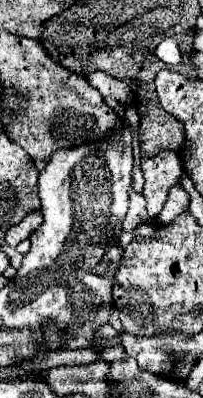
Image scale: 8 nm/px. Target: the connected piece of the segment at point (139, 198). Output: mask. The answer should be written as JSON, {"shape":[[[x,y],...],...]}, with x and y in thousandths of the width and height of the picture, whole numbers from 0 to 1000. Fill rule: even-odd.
{"shape":[[[650,477],[640,482],[640,523],[631,523],[631,538],[621,538],[611,578],[660,578],[690,563],[690,553],[719,553],[729,563],[759,558],[759,553],[739,553],[739,543],[719,533],[719,503],[709,503],[709,492]]]}

